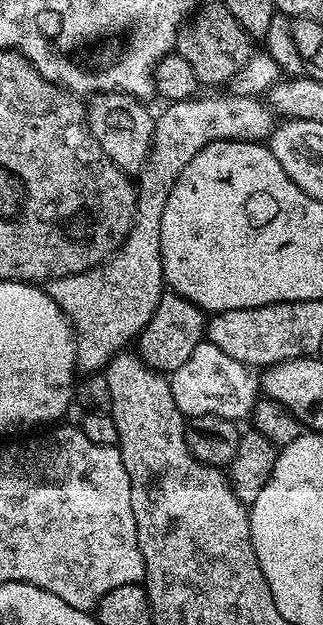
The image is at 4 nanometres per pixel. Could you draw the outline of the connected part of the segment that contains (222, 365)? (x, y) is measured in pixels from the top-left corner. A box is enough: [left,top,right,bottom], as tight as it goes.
[170,339,258,422]

